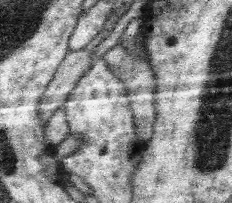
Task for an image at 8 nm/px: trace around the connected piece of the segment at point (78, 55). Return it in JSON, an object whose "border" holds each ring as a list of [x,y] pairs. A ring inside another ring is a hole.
{"border":[[[83,49],[67,52],[41,99],[41,117],[44,118],[44,122],[48,122],[57,108],[61,108],[79,79],[91,68],[92,55],[93,53]]]}

